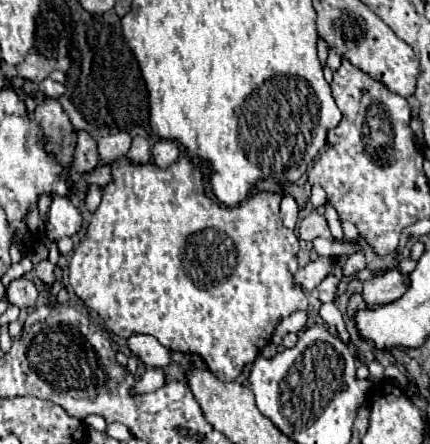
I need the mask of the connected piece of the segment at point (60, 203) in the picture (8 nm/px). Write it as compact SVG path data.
M55 196L51 202L49 218L45 222L47 238L59 240L63 236L73 236L81 230L81 224L83 224L81 212L71 204L71 200Z

